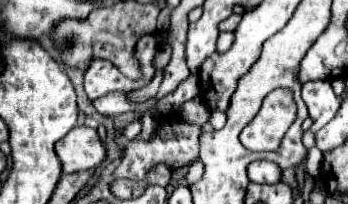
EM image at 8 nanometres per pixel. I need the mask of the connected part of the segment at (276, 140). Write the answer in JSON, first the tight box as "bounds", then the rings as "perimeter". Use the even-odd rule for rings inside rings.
{"bounds":[240,88,296,152],"perimeter":[[[278,88],[264,98],[262,112],[242,130],[240,140],[252,152],[278,150],[284,134],[296,118],[296,102],[288,89]]]}

